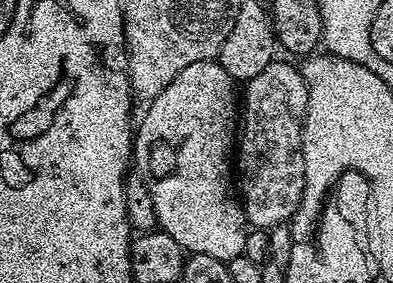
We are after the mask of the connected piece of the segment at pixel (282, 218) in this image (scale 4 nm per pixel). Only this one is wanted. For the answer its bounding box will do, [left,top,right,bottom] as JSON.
[234,60,308,231]

